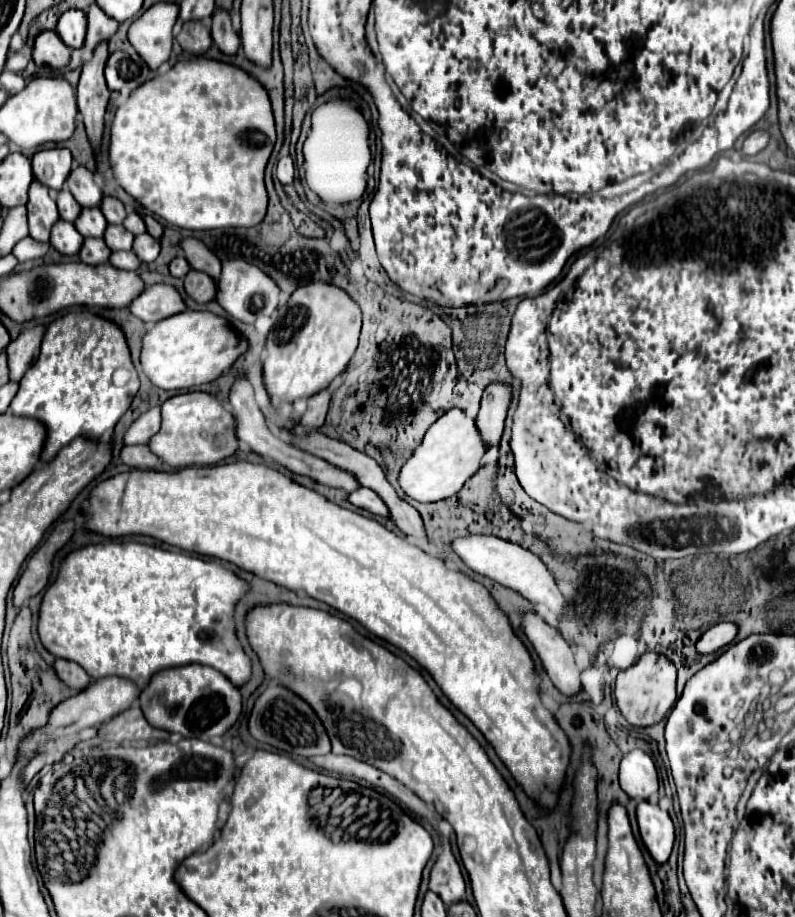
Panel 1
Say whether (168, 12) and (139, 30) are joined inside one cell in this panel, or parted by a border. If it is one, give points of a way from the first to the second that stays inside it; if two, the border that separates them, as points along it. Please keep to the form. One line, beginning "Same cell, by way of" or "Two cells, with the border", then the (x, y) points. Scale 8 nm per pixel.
Same cell, by way of (160, 24)

